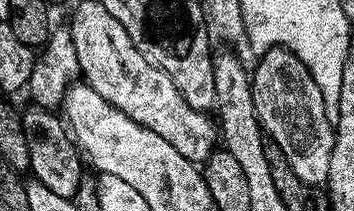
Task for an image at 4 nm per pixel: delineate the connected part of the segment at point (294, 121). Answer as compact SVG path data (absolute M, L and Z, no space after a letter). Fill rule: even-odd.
M270 48L258 57L250 78L256 117L270 143L276 144L281 154L285 154L289 166L293 166L293 174L297 174L301 182L326 185L335 130L332 121L327 119L325 102L314 74L287 48Z

